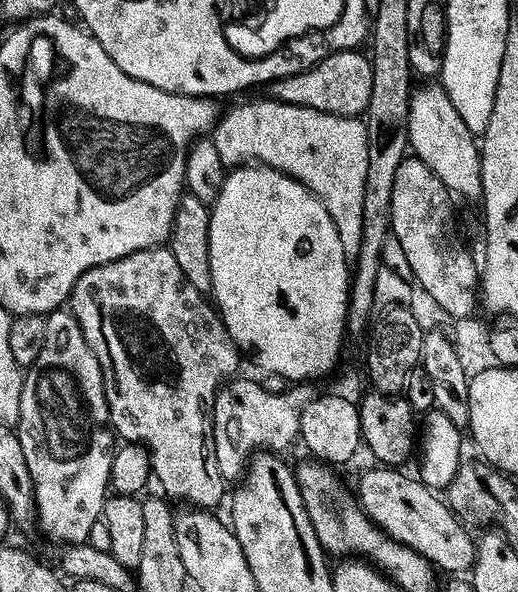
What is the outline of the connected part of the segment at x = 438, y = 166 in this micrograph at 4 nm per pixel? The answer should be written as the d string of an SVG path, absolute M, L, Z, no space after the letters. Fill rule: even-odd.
M423 83L423 86L416 88L411 94L411 102L409 103L409 111L407 112L407 144L410 152L414 156L421 159L421 163L425 163L425 167L429 167L429 171L433 171L433 175L437 175L437 179L441 179L441 183L445 183L445 187L456 198L464 197L467 201L478 202L483 196L483 180L481 179L481 159L479 158L481 149L477 144L476 134L469 131L469 127L465 127L465 122L461 120L461 115L457 115L457 107L453 107L453 103L449 103L449 95L443 90L442 84L439 83Z

